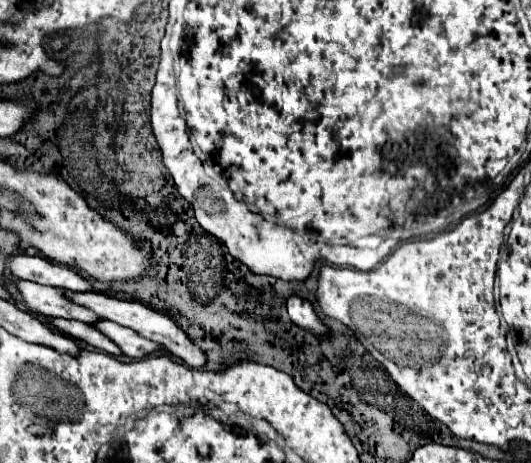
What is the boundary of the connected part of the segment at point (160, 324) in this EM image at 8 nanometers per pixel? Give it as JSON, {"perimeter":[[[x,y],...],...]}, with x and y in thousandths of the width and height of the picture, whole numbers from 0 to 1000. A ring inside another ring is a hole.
{"perimeter":[[[121,629],[121,633],[124,633],[139,654],[173,667],[181,680],[188,680],[188,685],[196,685],[196,689],[203,689],[203,693],[215,693],[215,698],[222,698],[222,702],[245,706],[245,711],[252,711],[256,719],[264,719],[267,728],[286,732],[286,737],[309,745],[324,767],[339,771],[350,788],[358,788],[358,793],[365,793],[365,797],[377,797],[377,793],[388,788],[384,758],[377,758],[377,749],[365,745],[365,741],[354,732],[354,724],[350,724],[335,702],[328,702],[328,693],[320,693],[316,685],[309,685],[309,680],[301,680],[301,676],[279,667],[275,659],[260,659],[260,654],[245,654],[245,650],[222,650],[222,646],[196,641],[196,637],[181,637],[181,633],[132,633],[132,629]]]}

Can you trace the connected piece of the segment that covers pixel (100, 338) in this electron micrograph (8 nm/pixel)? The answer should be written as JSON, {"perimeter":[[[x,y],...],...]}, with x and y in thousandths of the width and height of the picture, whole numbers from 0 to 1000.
{"perimeter":[[[98,689],[98,702],[105,711],[113,711],[117,719],[124,719],[124,724],[132,724],[132,728],[139,728],[139,732],[162,741],[162,745],[173,745],[173,749],[181,749],[188,758],[200,758],[200,762],[207,762],[215,771],[230,767],[226,749],[215,737],[207,737],[196,719],[181,715],[173,702],[162,702],[162,698],[139,693],[139,689]]]}

